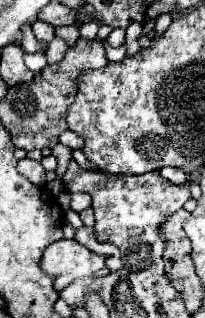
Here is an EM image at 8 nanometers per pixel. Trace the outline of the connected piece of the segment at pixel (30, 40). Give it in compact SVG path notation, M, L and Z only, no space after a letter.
M24 25L24 43L22 43L22 49L26 53L46 53L46 43L38 41L30 29L30 25Z

